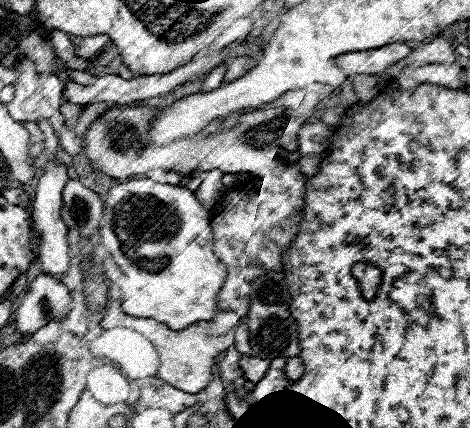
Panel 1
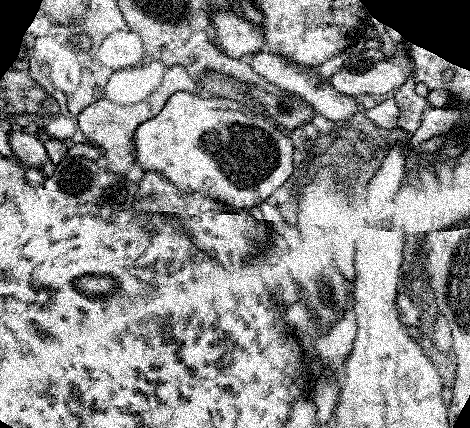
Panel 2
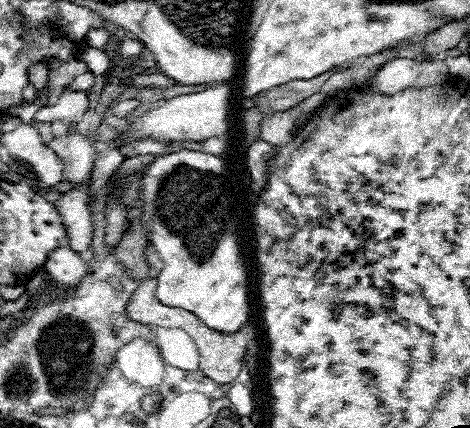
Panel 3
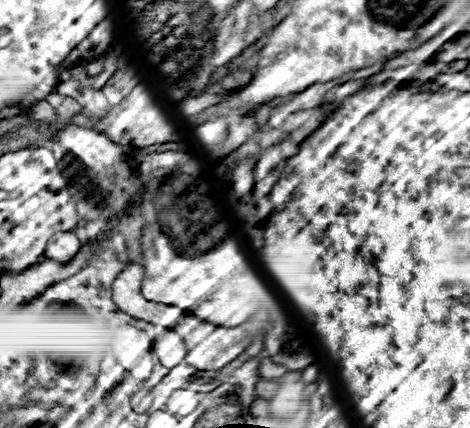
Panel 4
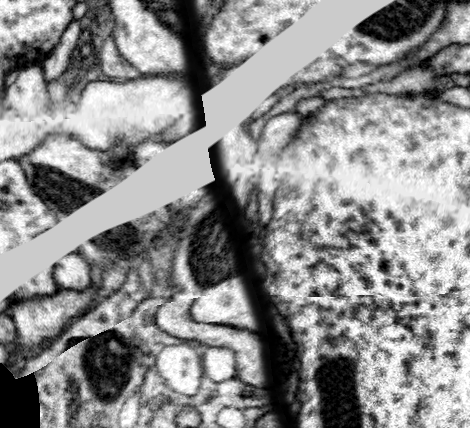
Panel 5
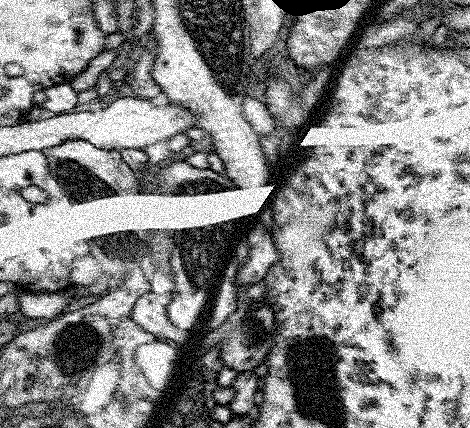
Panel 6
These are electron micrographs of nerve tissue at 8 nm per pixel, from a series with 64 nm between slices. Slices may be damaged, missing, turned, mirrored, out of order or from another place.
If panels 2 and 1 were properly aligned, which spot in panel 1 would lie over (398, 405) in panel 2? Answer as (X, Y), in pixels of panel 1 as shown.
(333, 33)

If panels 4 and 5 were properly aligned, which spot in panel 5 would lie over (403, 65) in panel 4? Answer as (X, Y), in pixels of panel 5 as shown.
(393, 77)

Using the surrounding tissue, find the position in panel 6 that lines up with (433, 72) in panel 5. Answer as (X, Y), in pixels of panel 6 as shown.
(432, 32)

